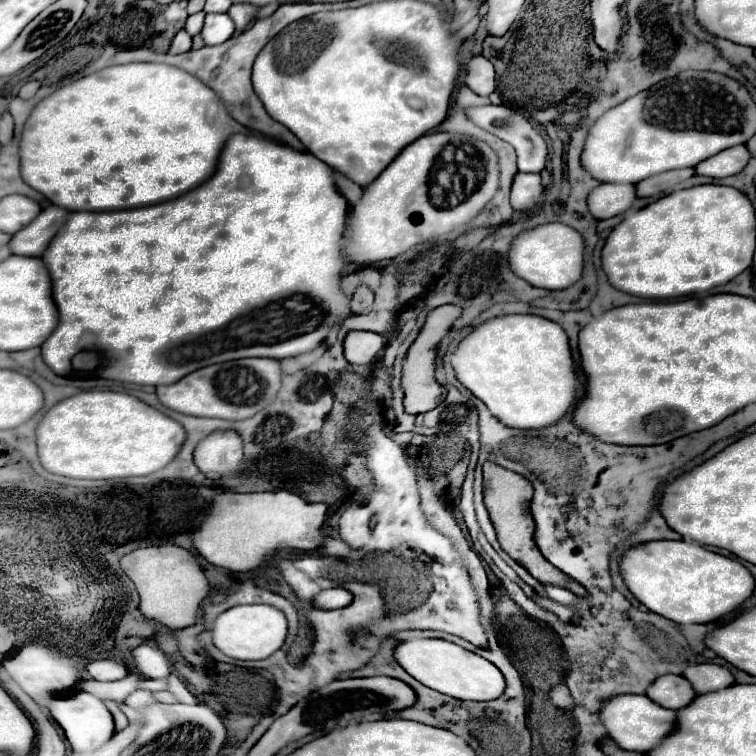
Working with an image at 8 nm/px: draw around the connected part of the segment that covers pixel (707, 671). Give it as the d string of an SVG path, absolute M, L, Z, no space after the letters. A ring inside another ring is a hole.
M699 663L699 665L689 665L683 671L683 677L695 687L699 693L709 693L709 691L719 691L729 685L733 685L733 675L729 669L713 663Z

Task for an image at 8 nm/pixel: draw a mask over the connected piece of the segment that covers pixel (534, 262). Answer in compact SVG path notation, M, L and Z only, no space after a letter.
M545 223L533 227L531 231L523 231L523 235L517 235L515 243L511 243L511 253L507 261L511 263L515 275L527 279L527 283L553 291L553 289L565 289L581 279L583 249L585 249L583 237L573 227L563 223Z

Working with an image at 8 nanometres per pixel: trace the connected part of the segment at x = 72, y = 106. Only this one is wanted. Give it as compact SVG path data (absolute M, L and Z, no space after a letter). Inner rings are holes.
M165 63L113 65L59 87L31 111L21 143L21 177L67 211L153 205L207 181L229 135L243 127L197 77Z

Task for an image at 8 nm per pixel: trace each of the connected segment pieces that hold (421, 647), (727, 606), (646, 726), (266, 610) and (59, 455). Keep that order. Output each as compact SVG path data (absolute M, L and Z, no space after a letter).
M407 639L395 647L395 661L419 683L465 701L491 701L503 695L505 679L487 659L445 639Z
M687 541L635 545L619 557L619 571L627 589L641 605L679 625L711 623L737 609L755 587L751 573L739 561Z
M629 693L615 695L603 701L603 707L599 709L599 717L601 717L601 725L607 729L607 735L619 747L639 753L647 753L649 749L659 745L673 731L677 721L675 711L659 707L657 703L647 699L647 695L629 695Z
M237 605L217 615L211 627L213 645L231 659L267 659L273 655L287 637L285 615L271 605Z
M83 391L59 401L37 423L35 435L41 465L55 475L73 479L115 479L155 473L179 453L185 441L185 431L177 421L137 397L115 391Z

